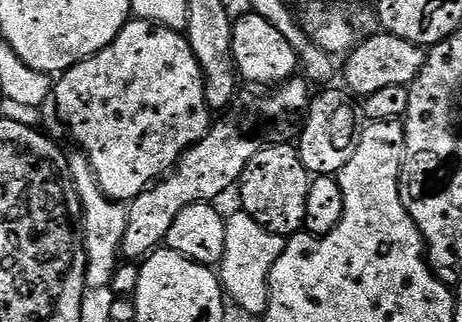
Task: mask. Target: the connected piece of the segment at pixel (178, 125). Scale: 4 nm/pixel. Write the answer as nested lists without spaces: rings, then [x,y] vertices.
[[[130,19],[122,27],[122,31],[111,41],[101,53],[95,53],[85,61],[79,61],[74,67],[70,67],[65,73],[59,74],[54,85],[54,102],[56,101],[56,113],[60,116],[62,124],[68,128],[68,133],[88,152],[88,159],[92,171],[96,174],[104,194],[114,201],[131,203],[141,192],[149,186],[155,185],[165,175],[171,173],[176,162],[192,145],[196,145],[208,133],[210,128],[210,110],[208,101],[204,98],[204,72],[194,51],[190,47],[187,36],[181,30],[171,29],[165,25],[157,25],[154,21],[141,21]]]

